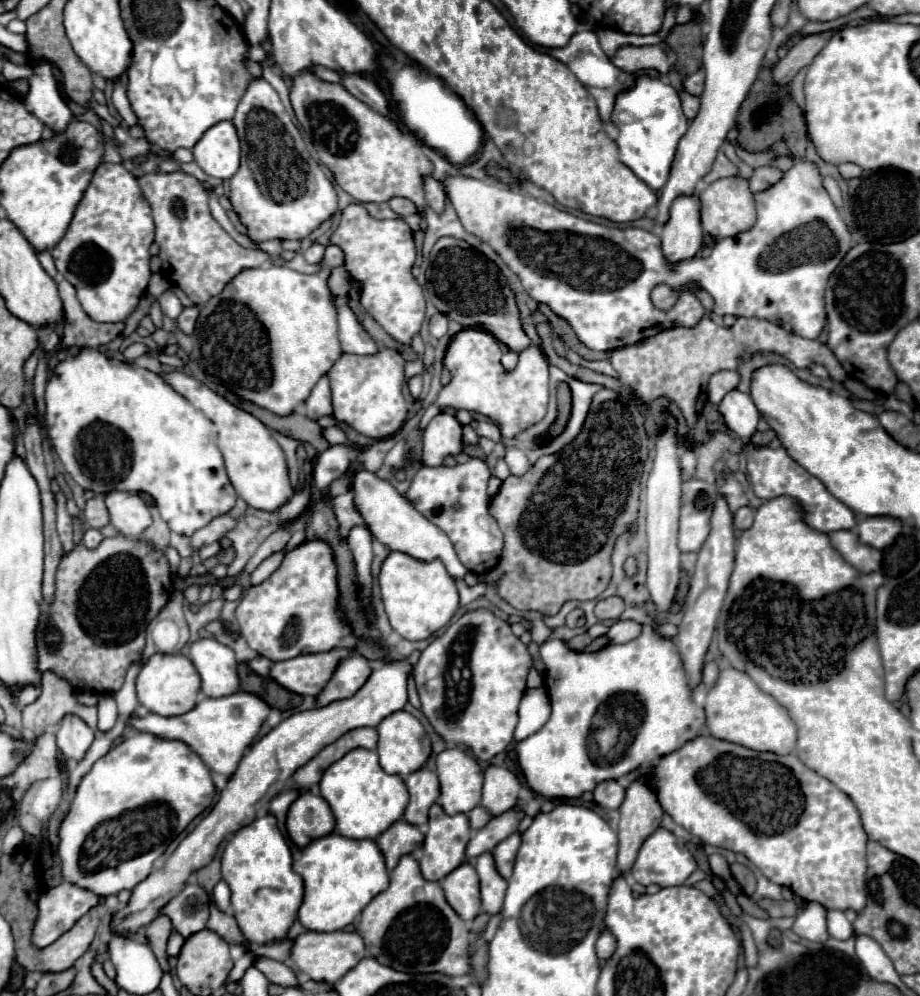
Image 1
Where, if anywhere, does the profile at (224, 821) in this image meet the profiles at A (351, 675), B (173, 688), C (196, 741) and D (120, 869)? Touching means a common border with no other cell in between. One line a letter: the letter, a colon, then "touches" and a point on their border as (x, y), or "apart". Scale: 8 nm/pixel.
A: touches (349, 697)
B: apart
C: touches (239, 761)
D: touches (142, 880)

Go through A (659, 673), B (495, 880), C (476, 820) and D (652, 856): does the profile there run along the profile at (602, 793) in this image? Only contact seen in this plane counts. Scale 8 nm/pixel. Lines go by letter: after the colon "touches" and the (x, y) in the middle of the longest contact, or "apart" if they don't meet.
A: touches (603, 781)
B: apart
C: apart
D: apart

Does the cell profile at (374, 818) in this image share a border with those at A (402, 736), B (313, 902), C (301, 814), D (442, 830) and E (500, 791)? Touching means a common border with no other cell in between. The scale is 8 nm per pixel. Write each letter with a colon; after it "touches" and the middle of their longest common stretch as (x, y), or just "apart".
A: touches (383, 768)
B: touches (354, 838)
C: touches (329, 808)
D: apart
E: apart

